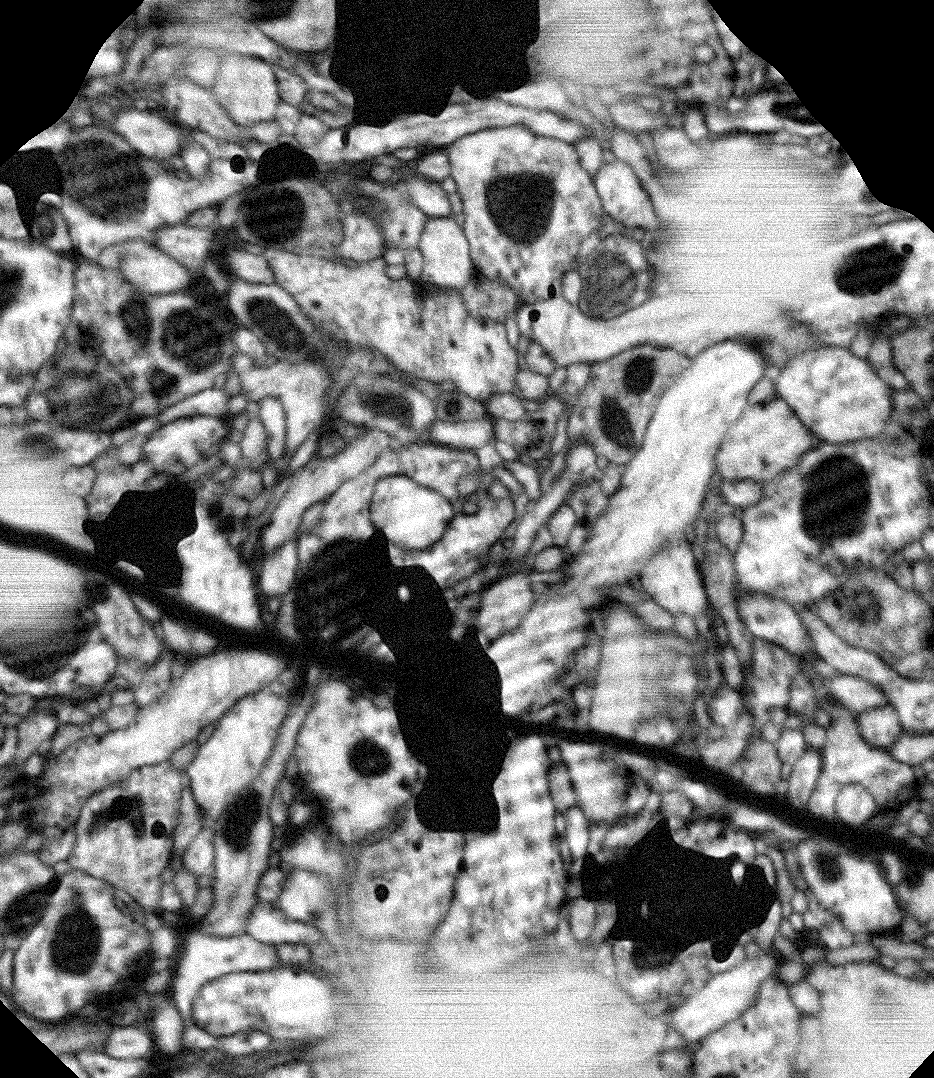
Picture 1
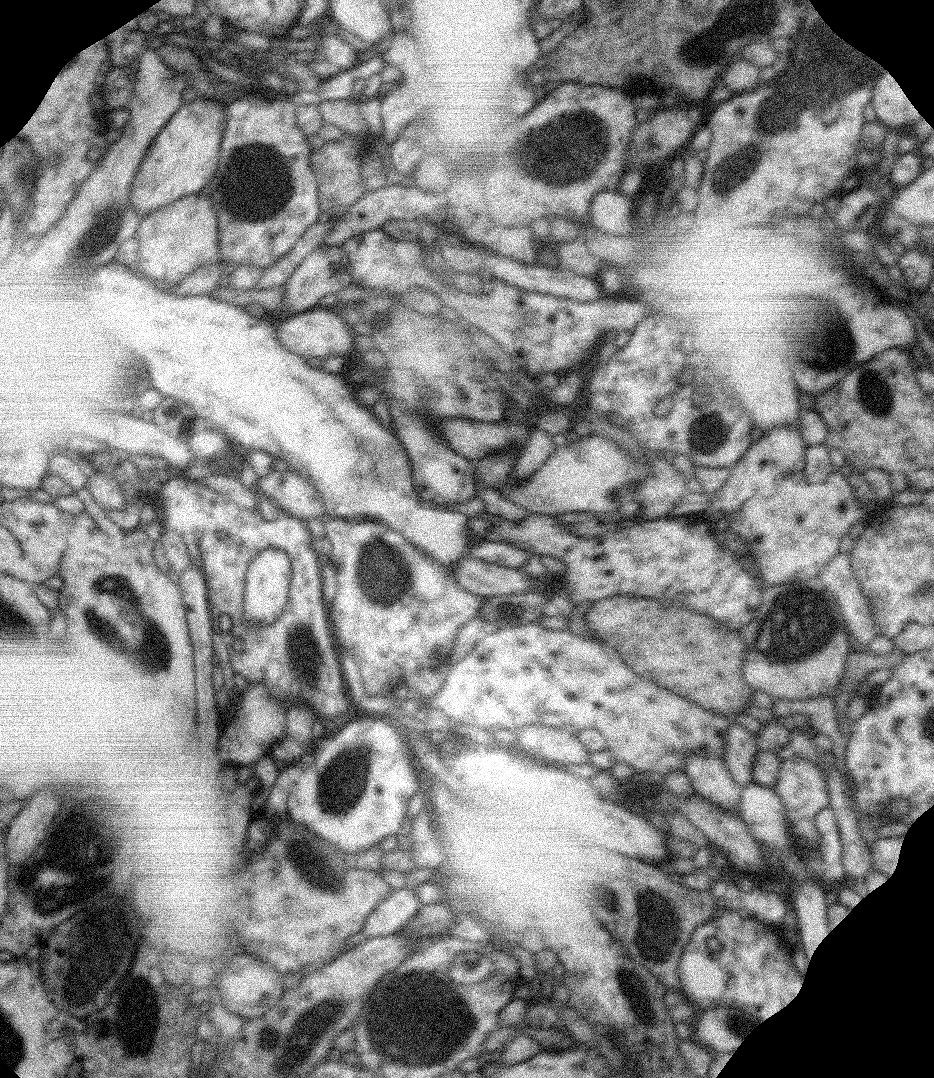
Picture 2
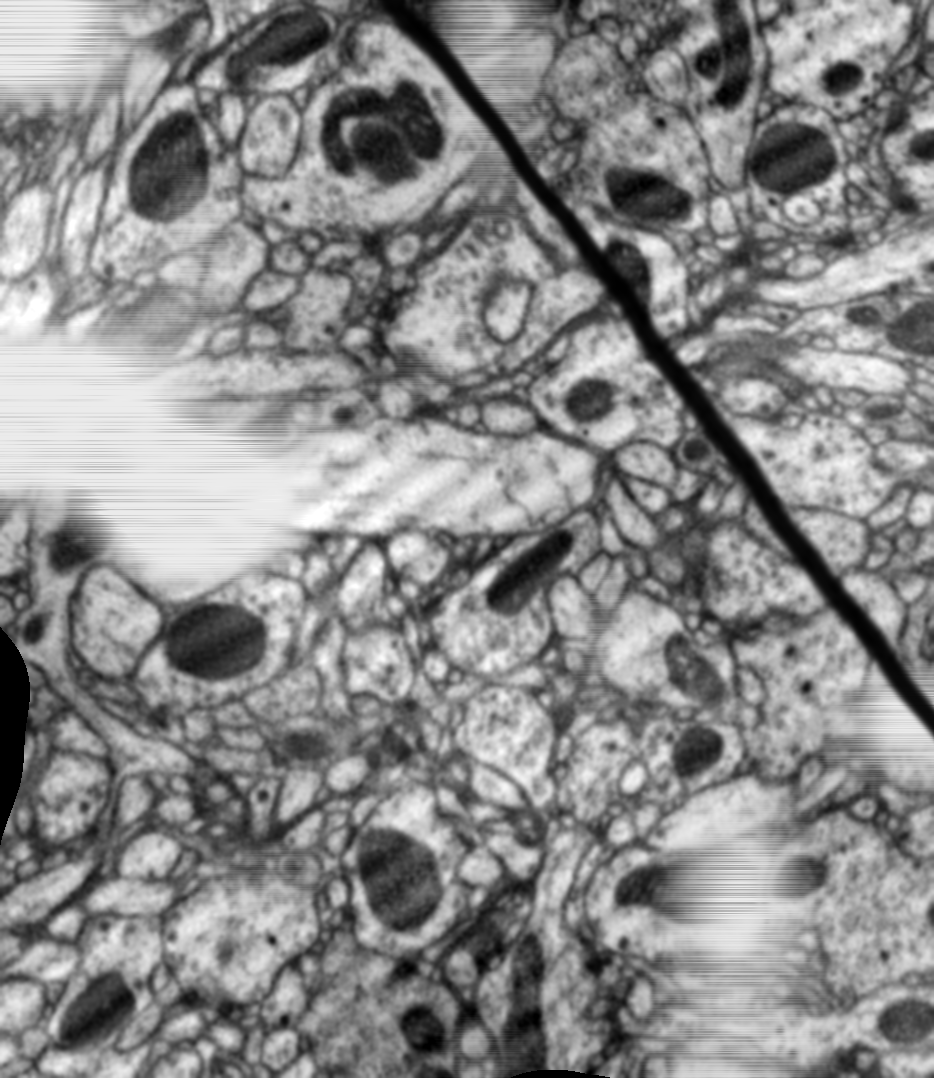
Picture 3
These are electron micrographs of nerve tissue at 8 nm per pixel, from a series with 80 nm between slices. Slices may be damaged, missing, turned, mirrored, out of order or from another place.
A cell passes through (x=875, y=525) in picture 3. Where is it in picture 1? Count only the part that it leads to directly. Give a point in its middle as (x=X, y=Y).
(x=272, y=925)

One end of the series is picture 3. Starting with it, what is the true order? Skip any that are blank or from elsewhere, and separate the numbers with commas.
3, 2, 1

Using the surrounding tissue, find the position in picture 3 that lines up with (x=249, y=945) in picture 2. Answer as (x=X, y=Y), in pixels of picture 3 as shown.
(x=644, y=103)

